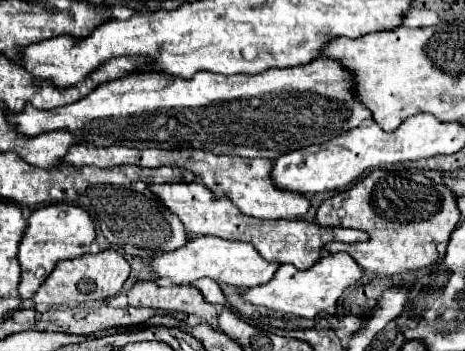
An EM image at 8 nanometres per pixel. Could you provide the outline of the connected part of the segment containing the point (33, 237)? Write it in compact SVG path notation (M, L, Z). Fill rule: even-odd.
M46 205L32 211L28 227L20 241L18 261L22 267L22 279L18 285L18 295L22 301L30 299L44 279L54 271L56 263L62 259L76 259L88 255L90 243L94 241L94 223L86 209L76 205Z

